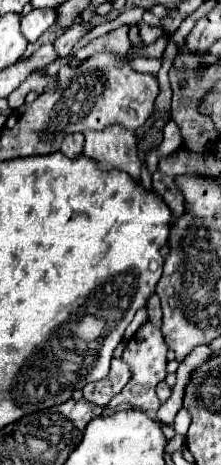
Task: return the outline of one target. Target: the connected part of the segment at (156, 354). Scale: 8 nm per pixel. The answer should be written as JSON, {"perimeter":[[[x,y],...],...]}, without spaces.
{"perimeter":[[[145,323],[135,335],[133,339],[127,343],[121,359],[129,365],[131,369],[131,381],[123,387],[121,393],[117,393],[109,405],[107,405],[107,411],[115,411],[115,407],[119,407],[121,403],[129,403],[137,409],[145,409],[149,415],[155,415],[157,409],[159,409],[159,399],[155,395],[155,385],[159,381],[165,379],[165,365],[167,365],[167,359],[165,359],[165,353],[167,353],[167,345],[163,341],[163,335],[159,329],[155,329],[151,323]]]}

